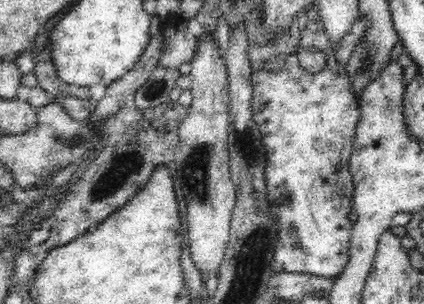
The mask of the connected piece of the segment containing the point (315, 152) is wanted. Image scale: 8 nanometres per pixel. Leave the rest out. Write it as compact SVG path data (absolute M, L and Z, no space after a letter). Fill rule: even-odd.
M318 18L318 19L317 19L317 20L313 20L313 19L312 19L312 20L311 20L311 21L307 21L307 24L305 24L305 25L304 25L304 26L303 26L303 29L302 29L302 30L301 30L301 36L300 36L300 40L299 40L299 42L298 42L298 45L297 45L297 46L296 46L296 49L295 49L295 50L294 50L294 52L293 52L293 54L292 54L292 55L291 55L291 56L290 56L290 57L288 57L288 58L287 58L287 59L286 59L286 60L285 60L285 62L284 62L284 66L282 66L282 68L280 68L280 69L277 69L277 70L276 70L276 72L268 72L268 71L258 71L258 72L253 72L253 73L252 73L252 74L251 74L251 79L252 79L252 88L253 88L253 95L252 95L252 104L251 104L251 105L252 105L252 117L254 117L254 122L256 122L256 126L257 126L257 127L258 127L258 130L259 130L259 131L260 131L260 134L262 134L262 138L263 138L263 142L264 142L264 145L265 145L265 148L266 148L266 149L267 149L267 152L266 152L266 171L265 171L265 180L266 180L266 183L267 183L267 190L268 190L268 199L270 199L270 200L271 200L271 202L273 202L273 206L272 206L272 207L271 207L271 212L272 212L272 213L273 213L273 214L274 214L274 215L275 215L275 216L276 216L276 217L277 217L277 222L278 222L278 223L279 223L279 226L278 226L278 244L276 244L276 250L274 250L274 256L272 256L272 264L270 264L270 266L271 266L271 267L272 267L272 270L274 270L274 272L276 272L276 273L278 273L278 274L286 274L286 272L293 272L293 274L308 274L308 275L310 275L310 276L320 276L320 277L321 277L321 278L325 278L325 279L332 279L332 280L338 280L338 279L339 279L339 278L340 278L340 276L342 276L342 274L344 274L344 272L343 272L343 268L344 268L344 267L346 267L346 266L347 266L347 260L348 260L348 259L349 259L349 240L350 240L350 239L351 239L351 228L352 228L352 227L354 227L354 226L355 226L355 225L352 225L352 222L350 222L350 220L349 220L349 219L348 219L348 216L349 216L349 214L350 214L350 213L352 213L352 212L353 212L353 209L352 209L352 199L353 199L353 193L354 193L354 188L355 188L355 187L354 187L354 180L353 180L353 179L352 179L352 174L351 174L351 173L350 173L350 170L349 170L349 157L350 157L350 156L351 156L351 155L352 155L352 150L353 150L353 137L354 137L354 132L356 132L356 124L357 124L357 121L358 121L358 120L360 120L360 107L359 107L359 104L358 104L358 100L357 100L357 99L356 99L356 98L355 98L355 95L354 95L354 92L351 92L351 77L350 77L350 76L348 76L348 75L347 75L347 72L346 72L346 71L345 71L345 70L343 70L343 69L342 69L342 68L341 68L341 66L340 66L340 64L338 64L338 61L337 61L337 60L336 60L336 57L335 57L335 56L336 56L336 53L335 53L335 49L334 49L334 46L333 46L333 44L332 44L332 43L331 43L331 40L329 40L329 38L328 38L328 37L327 37L327 32L326 32L326 31L325 31L325 26L324 26L324 22L322 22L322 20L320 20L320 19L319 19L319 18ZM298 47L302 47L302 48L316 48L316 50L320 50L320 52L322 52L322 54L325 54L325 56L326 56L326 58L325 58L325 59L326 59L326 65L325 65L325 66L324 66L324 68L322 68L322 70L321 70L321 71L320 71L320 72L318 72L318 73L317 73L317 74L313 74L313 73L308 73L308 72L307 72L307 71L303 71L303 70L302 70L302 66L300 66L300 58L298 58L298 57L297 57L297 56L296 56L296 54L297 54L297 53L296 53L296 51L295 51L295 50L297 50L297 48L298 48ZM281 196L287 196L287 200L288 200L288 202L284 202L284 204L282 204L282 206L280 206L280 205L279 205L279 206L276 206L276 201L277 201L277 200L278 200L278 199L279 199L279 198L280 198L280 197L281 197Z

